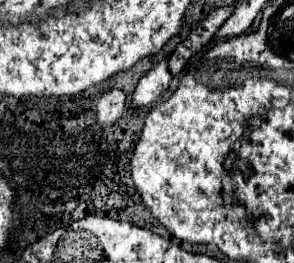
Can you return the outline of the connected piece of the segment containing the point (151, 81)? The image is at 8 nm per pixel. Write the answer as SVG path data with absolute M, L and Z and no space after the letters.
M162 59L138 81L136 91L132 95L134 107L156 103L168 91L170 81L172 81L172 73L168 69L168 59Z

